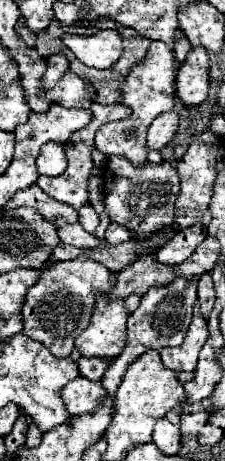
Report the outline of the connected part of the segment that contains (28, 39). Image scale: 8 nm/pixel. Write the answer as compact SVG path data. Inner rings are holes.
M20 18L18 20L18 24L16 24L16 32L18 32L18 36L28 44L28 46L34 46L34 42L36 42L36 34L24 24L24 20Z

